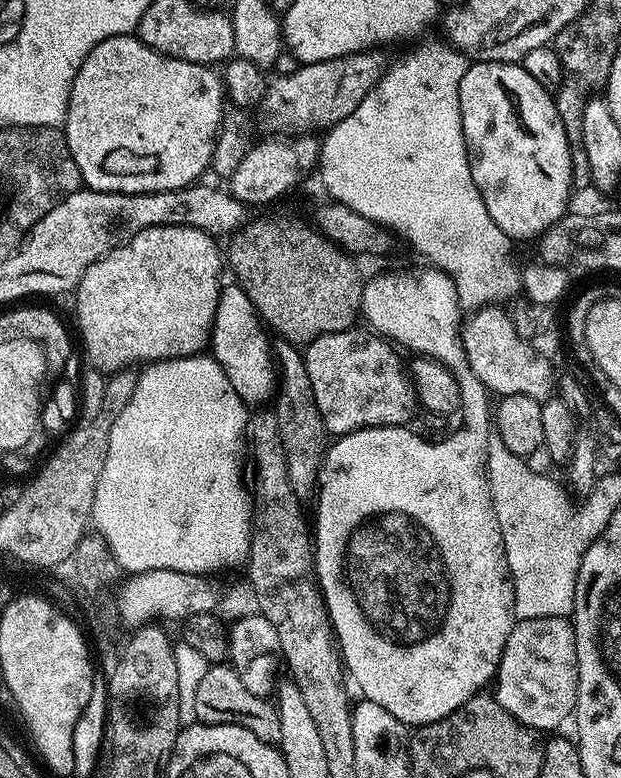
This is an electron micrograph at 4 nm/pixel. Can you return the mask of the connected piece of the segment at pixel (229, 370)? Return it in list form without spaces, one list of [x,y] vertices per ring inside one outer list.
[[[235,282],[225,283],[220,289],[218,306],[216,307],[214,322],[212,323],[210,352],[214,359],[222,366],[226,378],[230,378],[230,386],[234,386],[236,393],[249,406],[267,405],[264,403],[267,400],[269,403],[273,399],[274,393],[278,388],[278,368],[274,363],[274,348],[270,340],[268,344],[267,335],[269,336],[269,333],[266,331],[265,325],[260,317],[256,315],[256,308],[253,306],[250,297],[244,293],[243,288]]]

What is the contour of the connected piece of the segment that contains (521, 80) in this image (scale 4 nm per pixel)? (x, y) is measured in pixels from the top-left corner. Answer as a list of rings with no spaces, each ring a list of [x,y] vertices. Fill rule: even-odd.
[[[472,62],[460,83],[460,117],[472,177],[498,230],[520,242],[531,236],[543,237],[553,224],[561,223],[570,208],[568,192],[573,191],[572,163],[566,130],[562,118],[558,118],[553,93],[538,86],[519,63]]]

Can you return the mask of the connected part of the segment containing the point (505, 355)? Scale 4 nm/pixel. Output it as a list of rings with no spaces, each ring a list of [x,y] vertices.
[[[484,308],[472,321],[465,323],[462,328],[464,337],[464,349],[466,358],[470,362],[470,370],[478,374],[478,378],[487,386],[489,393],[497,397],[513,396],[514,394],[526,394],[526,398],[534,398],[541,402],[553,399],[558,388],[558,372],[552,369],[553,361],[547,356],[543,356],[529,341],[516,329],[516,324],[500,308]]]

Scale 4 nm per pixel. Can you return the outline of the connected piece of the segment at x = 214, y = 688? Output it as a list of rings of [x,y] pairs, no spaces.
[[[227,663],[213,664],[208,667],[202,680],[198,682],[194,707],[199,723],[242,726],[242,730],[250,730],[254,738],[262,738],[262,742],[267,744],[279,745],[282,738],[282,722],[278,718],[275,703],[258,694],[250,694],[242,678],[238,678],[235,668]]]

